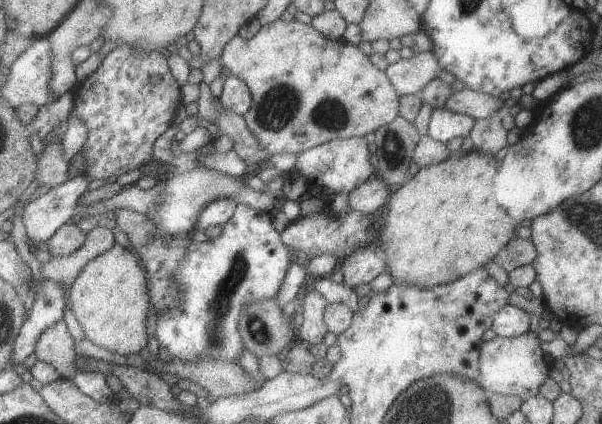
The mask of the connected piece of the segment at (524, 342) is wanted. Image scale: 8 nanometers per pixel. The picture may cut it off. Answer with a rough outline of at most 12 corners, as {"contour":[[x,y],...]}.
{"contour":[[531,331],[479,347],[477,385],[539,393],[552,360]]}

